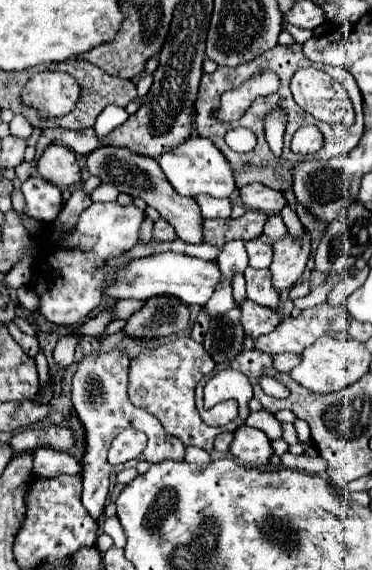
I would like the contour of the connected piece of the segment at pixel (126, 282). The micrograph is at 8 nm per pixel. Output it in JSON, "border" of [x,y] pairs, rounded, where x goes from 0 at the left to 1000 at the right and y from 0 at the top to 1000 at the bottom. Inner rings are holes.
{"border":[[[422,444],[390,454],[358,454],[315,489],[304,489],[298,504],[288,504],[288,518],[304,525],[406,525],[406,521],[470,521],[487,532],[508,535],[551,535],[589,496],[589,472],[567,458],[546,458],[530,451],[508,451],[492,444]]]}

